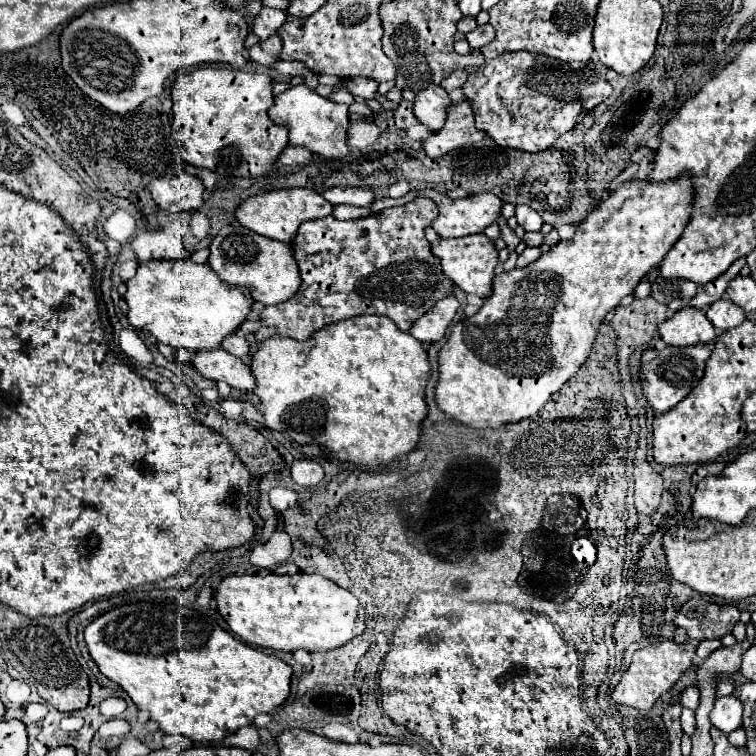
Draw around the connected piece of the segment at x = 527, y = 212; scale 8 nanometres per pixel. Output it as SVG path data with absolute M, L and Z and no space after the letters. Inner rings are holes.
M517 205L515 219L517 219L517 223L519 223L525 231L539 231L541 225L543 225L541 215L539 215L535 209L527 207L527 205Z

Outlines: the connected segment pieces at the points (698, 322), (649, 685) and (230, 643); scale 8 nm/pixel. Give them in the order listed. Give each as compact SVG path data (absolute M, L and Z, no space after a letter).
M683 307L663 325L659 325L659 335L667 345L691 347L711 343L715 339L715 327L699 309Z
M663 641L663 643L649 645L649 647L635 651L629 669L623 673L619 685L615 687L611 695L613 705L615 707L625 705L625 707L633 707L639 711L651 711L655 701L679 681L679 677L693 665L693 661L695 661L695 647L677 645L673 641Z
M139 601L139 603L133 603L133 605L123 605L123 607L111 609L111 611L107 611L101 617L97 617L95 621L91 621L85 627L85 643L87 643L87 649L89 649L95 665L99 667L99 671L105 677L109 677L111 681L115 681L117 685L121 685L129 693L129 697L133 699L133 703L141 711L149 711L151 719L159 723L159 729L163 733L183 735L183 737L189 737L191 741L221 741L221 739L233 735L237 729L253 725L253 719L259 713L271 713L275 707L283 705L283 701L289 697L289 689L291 689L291 667L287 663L283 663L281 659L277 659L275 655L267 655L267 653L257 651L251 645L235 639L231 633L227 633L225 629L221 629L217 623L209 623L209 619L205 617L205 613L195 611L191 607L185 607L185 605L179 605L179 603Z

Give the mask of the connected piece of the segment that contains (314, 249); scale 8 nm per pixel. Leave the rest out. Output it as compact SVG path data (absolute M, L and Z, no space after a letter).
M417 197L407 205L385 209L363 219L339 221L329 215L325 219L305 221L291 243L303 283L289 301L263 309L261 327L255 333L255 339L265 341L273 335L283 335L297 341L307 341L321 327L359 315L385 315L399 329L409 331L411 325L435 305L435 301L453 295L453 281L449 281L449 277L441 271L439 259L431 253L431 243L425 239L425 229L431 227L437 213L439 211L431 199Z

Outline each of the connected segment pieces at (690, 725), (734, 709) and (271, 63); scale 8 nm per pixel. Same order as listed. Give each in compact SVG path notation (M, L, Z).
M683 709L683 715L681 715L681 727L687 735L693 735L695 733L695 713L691 709Z
M727 695L727 697L719 697L715 701L715 705L709 713L709 719L711 719L713 727L721 729L723 733L731 733L741 725L741 713L743 713L741 701L733 695Z
M273 35L269 37L267 41L261 41L259 45L251 47L249 49L249 57L259 63L259 65L265 65L269 69L273 69L281 59L279 59L279 51L283 49L283 43L279 39L279 35Z

